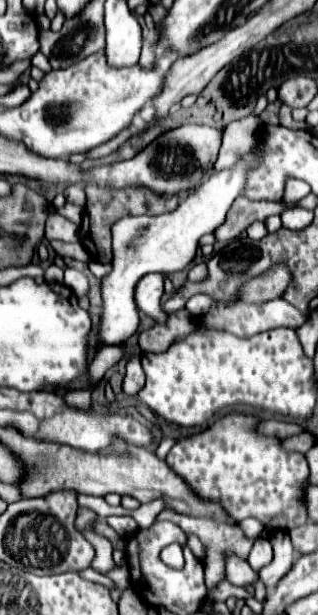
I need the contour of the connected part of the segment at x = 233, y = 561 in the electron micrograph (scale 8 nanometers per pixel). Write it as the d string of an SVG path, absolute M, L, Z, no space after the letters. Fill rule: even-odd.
M235 555L227 557L225 571L227 571L227 581L233 585L239 585L239 587L249 587L257 579L257 573L249 567L249 563Z

